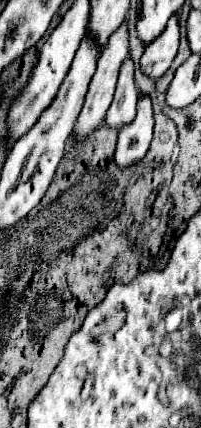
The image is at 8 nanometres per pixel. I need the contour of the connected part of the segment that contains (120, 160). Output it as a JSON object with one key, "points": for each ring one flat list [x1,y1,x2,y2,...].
{"points":[[141,95,137,103,137,117,133,123,123,125,119,131,119,141,115,149,115,163,127,167,145,157,149,143,153,139,153,107,151,97]]}

